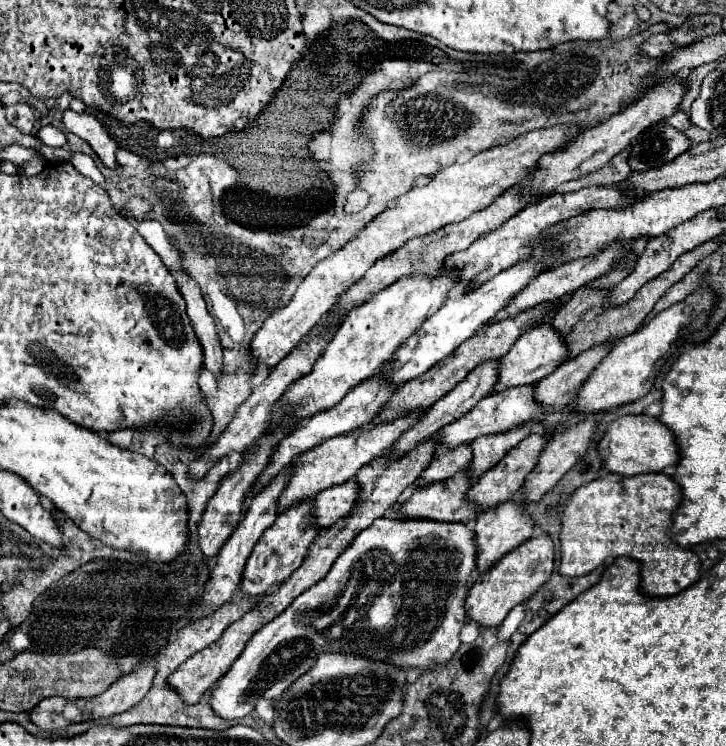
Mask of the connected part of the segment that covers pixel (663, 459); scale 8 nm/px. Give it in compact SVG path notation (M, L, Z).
M643 414L637 416L621 416L613 420L603 438L597 444L597 452L601 456L603 468L619 476L637 476L647 472L661 472L673 464L677 464L677 442L673 440L669 428L661 426L657 418L649 418Z

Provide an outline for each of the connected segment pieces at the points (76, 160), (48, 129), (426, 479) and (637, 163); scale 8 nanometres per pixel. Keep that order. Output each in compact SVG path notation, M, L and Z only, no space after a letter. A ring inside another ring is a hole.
M77 152L71 157L69 162L73 164L82 175L91 178L96 184L104 183L105 178L103 174L90 156Z
M47 124L47 126L43 126L39 132L37 132L37 138L41 140L41 142L45 142L45 146L51 146L51 148L59 148L59 146L65 146L65 134L59 130L59 128L55 128L55 126L51 126L51 124Z
M463 444L455 450L447 450L447 448L437 448L433 454L431 464L421 472L417 484L419 486L427 486L427 484L435 484L435 482L443 482L447 478L451 478L453 474L465 470L469 466L471 460L471 448L469 444Z
M659 122L639 134L629 154L629 166L635 172L661 168L669 160L675 160L677 156L681 156L681 152L689 150L689 146L691 146L691 140L685 136L685 132L675 130L665 122Z

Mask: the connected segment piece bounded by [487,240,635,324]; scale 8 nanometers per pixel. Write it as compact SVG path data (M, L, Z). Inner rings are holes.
M635 240L625 242L625 244L615 244L613 248L605 248L603 252L597 252L595 256L585 256L585 258L579 258L579 260L573 260L573 262L565 262L565 264L561 264L561 266L557 266L557 268L551 268L551 270L541 272L541 276L533 278L521 292L517 292L517 296L513 296L513 300L511 300L505 308L501 308L501 312L497 312L497 316L493 316L491 320L487 320L487 324L513 318L513 316L517 316L517 314L521 314L521 312L527 312L529 308L535 308L537 304L551 302L551 300L557 300L557 298L561 298L561 296L565 296L565 294L575 292L577 288L585 286L587 282L591 282L591 280L603 276L605 272L609 272L611 264L613 264L619 256L627 254L629 250L633 250L633 242L635 242Z

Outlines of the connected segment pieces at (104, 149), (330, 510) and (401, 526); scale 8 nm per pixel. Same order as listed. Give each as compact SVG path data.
M65 110L63 126L75 136L79 136L81 140L85 140L93 148L93 152L99 156L103 166L117 168L117 162L115 162L117 144L113 142L113 138L107 134L105 126L97 118L89 114L77 114L73 110Z
M349 480L341 486L327 488L319 492L313 502L313 524L323 530L341 520L341 516L347 516L347 512L353 510L353 504L357 502L357 482Z
M379 518L375 520L375 524L371 524L369 528L365 528L363 532L359 532L355 536L355 542L343 550L343 554L337 558L337 562L333 564L333 568L329 570L329 574L319 580L315 586L311 586L309 590L305 590L301 596L297 596L289 608L285 612L281 612L277 618L273 618L269 624L265 624L245 646L243 654L233 662L233 666L229 668L229 672L211 688L211 700L209 706L213 708L213 712L223 718L223 720L237 720L243 718L247 714L251 714L257 706L259 696L263 698L277 698L281 696L281 692L285 692L285 688L289 688L289 684L293 684L293 680L297 680L297 676L301 676L303 672L307 672L317 656L321 656L321 652L345 652L345 654L359 654L359 656L369 656L373 660L381 660L381 662L389 662L395 666L403 666L403 668L423 668L425 672L447 664L453 654L457 652L457 648L461 646L459 642L459 632L465 626L467 614L465 614L465 594L467 594L467 580L473 578L473 564L477 560L477 548L473 544L473 532L461 524L461 522L453 522L453 524L437 524L433 520L389 520L389 518Z

